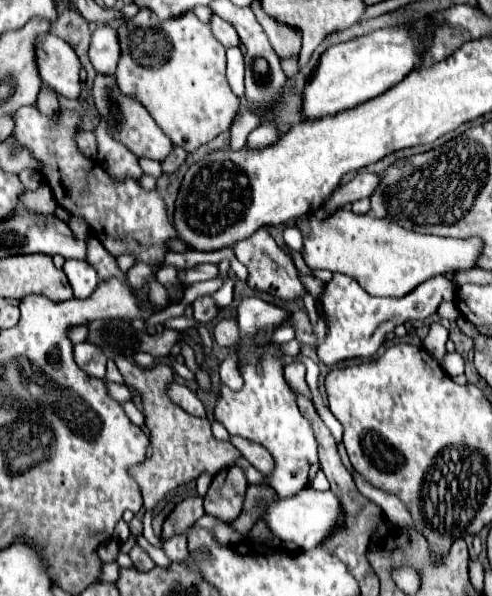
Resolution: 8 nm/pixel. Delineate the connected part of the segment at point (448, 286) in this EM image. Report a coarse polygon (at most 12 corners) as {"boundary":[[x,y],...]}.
{"boundary":[[334,273],[318,359],[372,357],[396,325],[454,301],[444,275],[410,295],[372,297]]}

